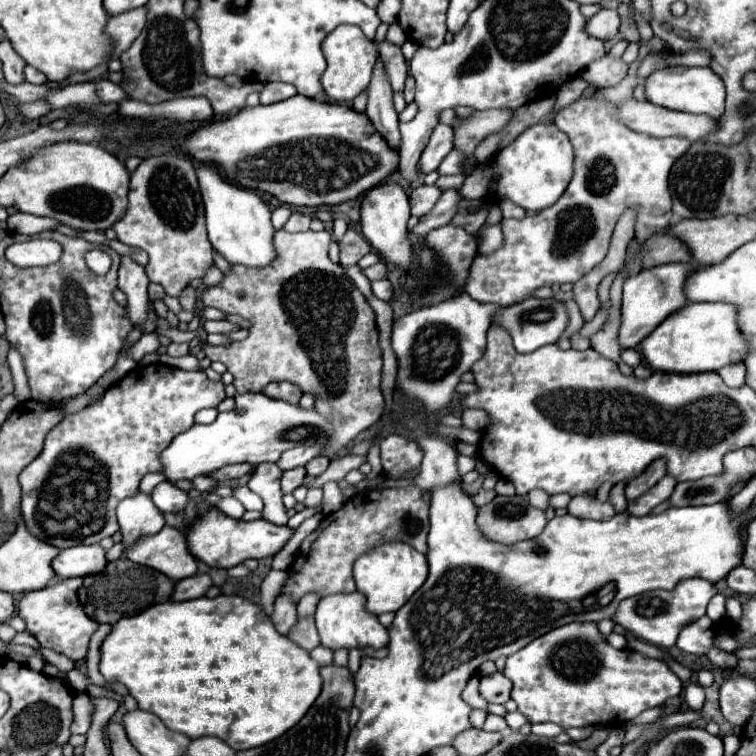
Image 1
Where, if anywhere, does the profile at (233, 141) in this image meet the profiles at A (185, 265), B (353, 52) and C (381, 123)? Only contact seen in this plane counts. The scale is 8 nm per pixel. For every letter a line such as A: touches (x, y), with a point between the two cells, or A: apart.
A: touches (189, 155)
B: touches (339, 102)
C: touches (379, 132)

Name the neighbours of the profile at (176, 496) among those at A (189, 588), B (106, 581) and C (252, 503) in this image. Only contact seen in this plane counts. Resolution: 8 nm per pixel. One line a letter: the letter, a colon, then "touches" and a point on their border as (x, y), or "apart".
A: apart
B: apart
C: apart

